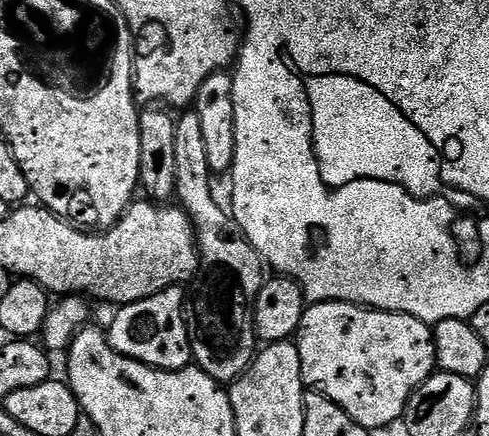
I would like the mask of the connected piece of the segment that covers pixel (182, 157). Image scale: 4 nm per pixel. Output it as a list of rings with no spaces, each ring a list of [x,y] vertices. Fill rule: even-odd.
[[[193,109],[184,110],[180,115],[183,116],[175,119],[173,137],[173,154],[177,160],[175,191],[195,228],[199,249],[199,269],[186,292],[183,316],[187,319],[194,366],[200,367],[216,383],[230,385],[251,366],[251,360],[257,354],[257,336],[249,300],[264,285],[265,264],[243,238],[234,218],[224,208],[223,212],[211,196],[213,173],[205,161],[201,117],[197,117]]]

